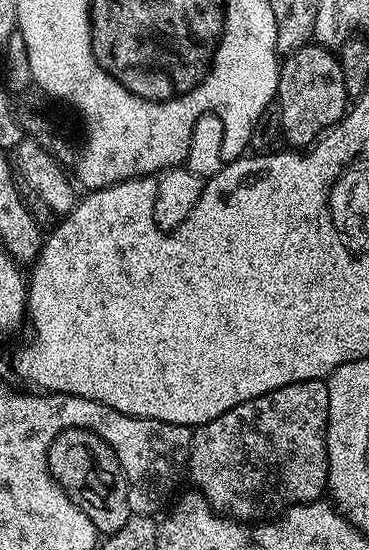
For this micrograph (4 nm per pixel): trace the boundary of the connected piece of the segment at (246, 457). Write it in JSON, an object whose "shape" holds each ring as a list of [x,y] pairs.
{"shape":[[[326,379],[293,382],[225,410],[191,434],[189,480],[216,512],[240,522],[266,522],[327,492]]]}

